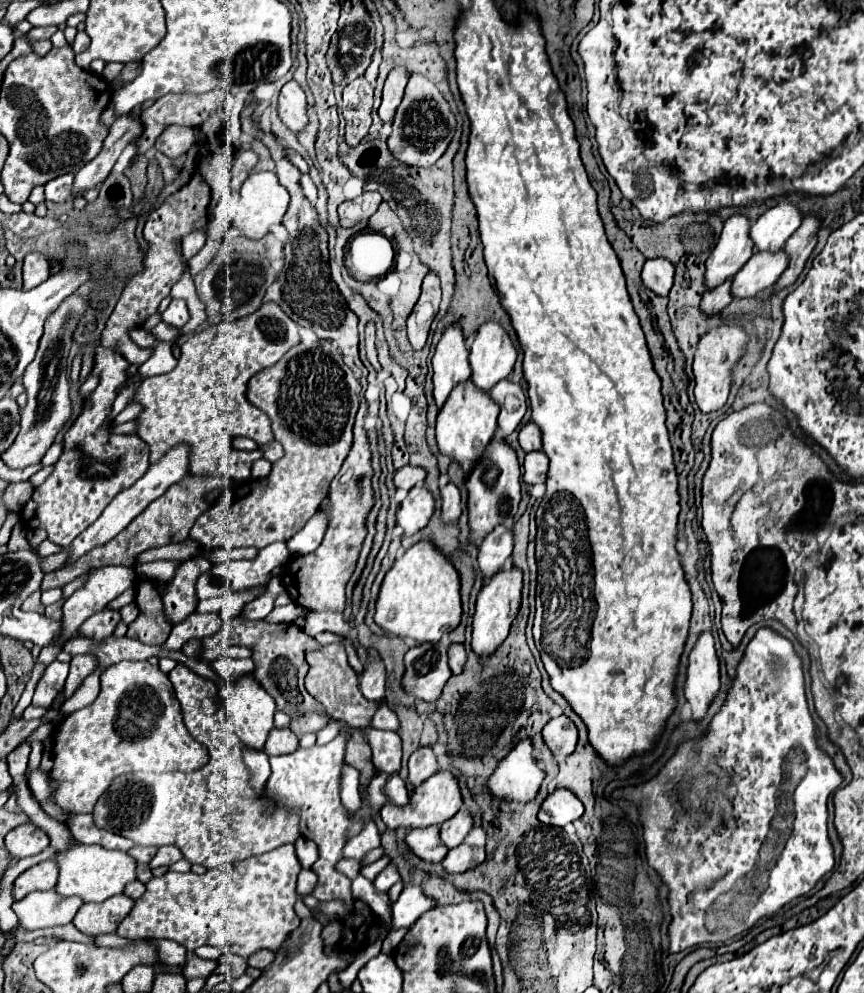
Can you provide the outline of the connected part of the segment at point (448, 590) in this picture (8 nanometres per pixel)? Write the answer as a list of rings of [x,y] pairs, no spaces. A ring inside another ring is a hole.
[[[419,541],[395,559],[395,565],[383,579],[375,603],[375,623],[397,637],[411,637],[421,643],[437,643],[445,633],[453,631],[461,621],[459,573],[431,545]]]

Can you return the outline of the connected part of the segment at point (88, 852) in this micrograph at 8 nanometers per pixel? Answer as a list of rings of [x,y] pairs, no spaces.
[[[71,839],[65,851],[55,851],[53,861],[59,867],[59,881],[55,885],[55,891],[63,897],[77,895],[85,903],[89,901],[105,901],[111,895],[117,895],[123,891],[123,887],[135,879],[135,867],[137,863],[123,851],[109,851],[101,845],[85,845],[77,839]]]

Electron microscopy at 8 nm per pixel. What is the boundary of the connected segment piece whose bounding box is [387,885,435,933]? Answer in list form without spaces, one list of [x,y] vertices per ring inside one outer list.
[[[407,885],[403,893],[399,895],[397,903],[393,903],[393,917],[391,917],[391,925],[387,933],[401,929],[401,927],[409,929],[431,907],[435,907],[435,903],[429,901],[429,897],[425,897],[419,887]]]

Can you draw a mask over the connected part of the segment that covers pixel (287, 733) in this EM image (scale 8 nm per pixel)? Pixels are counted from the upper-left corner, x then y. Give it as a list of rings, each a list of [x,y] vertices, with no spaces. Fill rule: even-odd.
[[[289,727],[273,729],[267,737],[263,751],[267,755],[287,755],[287,753],[293,753],[297,749],[297,745],[299,745],[299,739]]]

